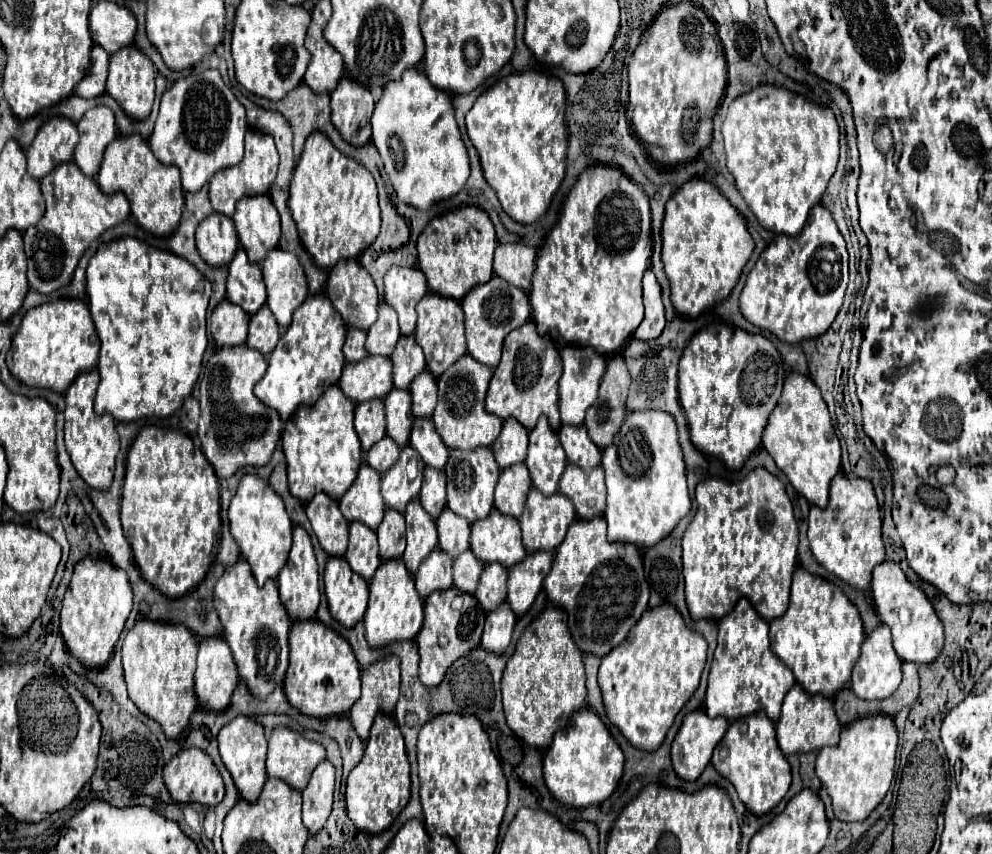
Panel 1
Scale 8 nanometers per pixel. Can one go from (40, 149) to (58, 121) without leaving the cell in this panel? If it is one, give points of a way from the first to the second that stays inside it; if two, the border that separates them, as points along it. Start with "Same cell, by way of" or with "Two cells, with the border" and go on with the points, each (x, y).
Same cell, by way of (56, 137)

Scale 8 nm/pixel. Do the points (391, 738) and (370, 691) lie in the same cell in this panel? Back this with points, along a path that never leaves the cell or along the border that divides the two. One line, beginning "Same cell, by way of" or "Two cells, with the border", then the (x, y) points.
Two cells, with the border (365, 743), (369, 739), (371, 726), (373, 726), (375, 716), (377, 716), (377, 714), (380, 713), (392, 715)

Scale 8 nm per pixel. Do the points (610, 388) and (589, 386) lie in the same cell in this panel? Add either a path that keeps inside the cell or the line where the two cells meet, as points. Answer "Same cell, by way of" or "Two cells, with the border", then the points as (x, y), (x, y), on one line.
Two cells, with the border (584, 425), (586, 413), (598, 398), (608, 358)

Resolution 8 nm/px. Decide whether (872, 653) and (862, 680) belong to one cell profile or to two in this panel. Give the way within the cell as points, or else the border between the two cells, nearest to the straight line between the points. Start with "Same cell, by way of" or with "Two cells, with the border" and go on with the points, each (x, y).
Same cell, by way of (872, 668)

